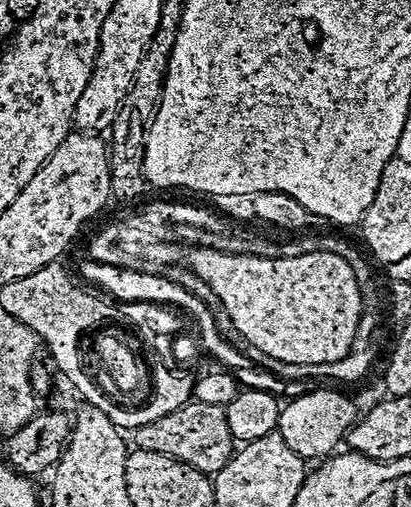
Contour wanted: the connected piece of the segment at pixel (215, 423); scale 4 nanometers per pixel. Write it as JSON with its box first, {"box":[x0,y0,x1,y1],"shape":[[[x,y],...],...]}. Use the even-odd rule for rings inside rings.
{"box":[131,401,235,477],"shape":[[[188,401],[166,416],[139,425],[131,431],[131,443],[138,451],[163,453],[163,457],[177,459],[210,477],[221,471],[223,465],[227,465],[235,450],[235,440],[227,425],[224,406],[196,401]]]}

